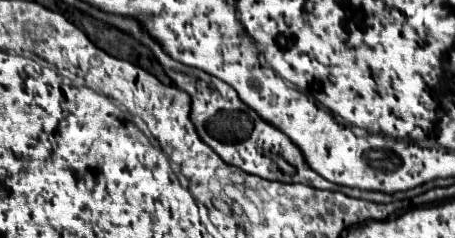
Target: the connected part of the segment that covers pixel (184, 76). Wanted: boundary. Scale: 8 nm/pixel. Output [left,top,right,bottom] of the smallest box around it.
[142,35,404,203]

